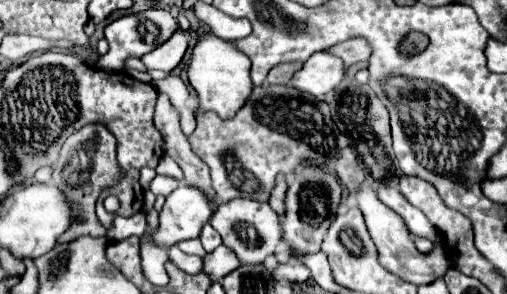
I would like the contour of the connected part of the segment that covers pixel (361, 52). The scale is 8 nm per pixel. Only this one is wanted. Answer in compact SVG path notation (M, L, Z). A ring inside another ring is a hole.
M351 38L351 40L345 40L341 44L337 44L335 48L329 50L333 56L339 56L347 66L355 64L355 62L361 62L361 60L367 60L371 56L371 44L365 40L365 38ZM345 50L351 50L353 56L347 56Z

